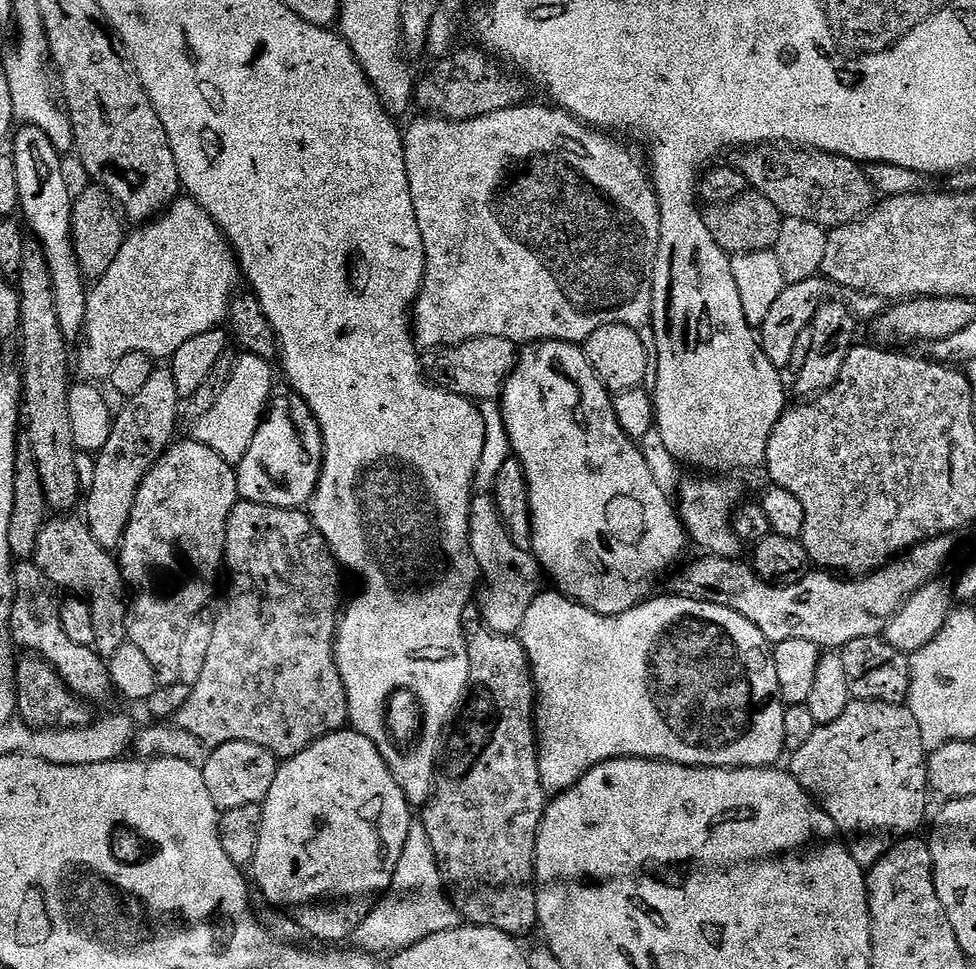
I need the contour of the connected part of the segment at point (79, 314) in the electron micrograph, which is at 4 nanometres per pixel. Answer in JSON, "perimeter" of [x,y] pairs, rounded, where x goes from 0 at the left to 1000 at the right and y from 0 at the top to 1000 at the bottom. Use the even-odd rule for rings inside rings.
{"perimeter":[[[20,130],[15,133],[16,146],[10,150],[10,156],[14,163],[14,171],[18,180],[18,200],[20,201],[19,218],[25,219],[24,230],[31,236],[45,258],[45,265],[49,271],[49,278],[53,284],[53,298],[55,299],[55,312],[59,320],[59,336],[64,336],[64,345],[71,353],[83,350],[90,323],[91,294],[88,292],[86,281],[82,278],[82,271],[78,265],[78,255],[74,252],[74,213],[76,198],[70,195],[70,186],[66,183],[66,169],[61,166],[63,158],[53,150],[53,143],[42,132]]]}

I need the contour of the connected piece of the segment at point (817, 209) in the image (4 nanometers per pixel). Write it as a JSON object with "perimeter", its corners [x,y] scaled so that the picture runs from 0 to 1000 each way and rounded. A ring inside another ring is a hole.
{"perimeter":[[[770,151],[759,161],[762,162],[756,173],[767,191],[789,204],[797,213],[800,224],[808,227],[834,229],[842,236],[851,237],[884,227],[899,209],[899,198],[884,172],[865,161],[817,155],[811,151]]]}

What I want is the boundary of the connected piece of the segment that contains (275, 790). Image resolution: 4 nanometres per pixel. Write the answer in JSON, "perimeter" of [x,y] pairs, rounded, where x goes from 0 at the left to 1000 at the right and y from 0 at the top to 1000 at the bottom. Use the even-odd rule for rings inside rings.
{"perimeter":[[[349,753],[349,754],[346,754],[346,755],[339,755],[339,757],[338,757],[338,759],[337,759],[337,760],[331,760],[331,761],[330,761],[330,763],[329,763],[329,764],[324,764],[324,765],[323,765],[323,766],[322,766],[322,767],[320,767],[320,769],[318,769],[318,771],[316,771],[316,772],[315,772],[315,773],[314,773],[314,774],[309,774],[309,775],[308,775],[308,776],[306,776],[306,778],[305,778],[305,779],[303,779],[303,780],[296,780],[296,781],[294,781],[294,783],[292,783],[292,784],[291,784],[291,785],[290,785],[290,787],[288,787],[288,788],[287,788],[287,789],[286,789],[286,792],[284,792],[284,795],[283,795],[283,802],[282,802],[282,803],[281,803],[281,811],[277,811],[277,819],[276,819],[276,820],[275,820],[275,822],[274,822],[274,824],[273,824],[273,825],[270,825],[270,829],[269,829],[269,831],[268,831],[268,833],[269,833],[269,836],[270,836],[270,839],[269,839],[269,840],[268,840],[268,852],[267,852],[267,853],[266,853],[266,860],[265,860],[265,861],[264,861],[264,877],[263,877],[263,878],[262,878],[262,880],[261,880],[261,881],[260,881],[260,885],[259,885],[259,886],[258,886],[258,891],[257,891],[257,893],[256,893],[256,899],[258,899],[258,904],[259,904],[259,905],[258,905],[258,904],[257,904],[257,907],[258,907],[258,908],[259,908],[259,909],[260,909],[260,912],[261,912],[261,908],[260,908],[260,907],[262,907],[262,912],[263,912],[263,914],[264,914],[264,915],[266,915],[266,921],[267,921],[267,923],[268,923],[268,924],[270,924],[270,925],[272,925],[272,927],[273,927],[273,928],[275,928],[275,929],[276,929],[276,931],[277,931],[277,932],[279,932],[279,933],[284,933],[284,935],[285,935],[285,936],[287,936],[287,937],[292,937],[292,939],[293,939],[293,940],[295,940],[295,941],[299,941],[299,945],[300,945],[300,947],[301,947],[301,948],[303,948],[303,949],[304,949],[304,951],[305,951],[305,953],[307,953],[307,954],[308,954],[308,956],[309,956],[309,957],[311,957],[311,958],[313,958],[313,960],[314,960],[314,961],[316,961],[316,962],[317,962],[317,964],[318,964],[318,965],[320,965],[320,966],[325,966],[325,968],[326,968],[326,969],[328,969],[328,970],[353,970],[353,971],[356,971],[356,970],[357,970],[357,969],[358,969],[358,967],[360,967],[360,965],[361,965],[361,963],[362,963],[362,962],[364,962],[364,961],[365,961],[365,958],[366,958],[366,956],[367,956],[367,955],[369,955],[369,953],[370,953],[370,951],[372,951],[372,949],[373,949],[373,948],[374,948],[374,947],[375,947],[375,943],[376,943],[376,942],[377,942],[377,940],[379,940],[379,939],[380,939],[380,938],[381,938],[381,934],[382,934],[382,933],[384,933],[384,932],[385,932],[385,930],[386,930],[386,928],[387,928],[387,926],[388,926],[388,925],[389,925],[389,924],[390,924],[390,923],[392,923],[392,922],[394,922],[394,921],[397,921],[397,918],[398,918],[398,915],[399,915],[399,914],[400,914],[400,910],[401,910],[401,909],[402,909],[402,907],[403,907],[403,906],[404,906],[404,898],[405,898],[405,896],[406,896],[406,895],[407,895],[407,894],[408,894],[408,885],[412,885],[412,877],[413,877],[413,876],[414,876],[414,874],[415,874],[415,873],[416,873],[416,865],[417,865],[417,864],[418,864],[418,858],[420,858],[420,856],[422,856],[422,852],[423,852],[423,849],[424,849],[424,843],[422,843],[422,838],[421,838],[421,836],[420,836],[420,835],[418,835],[418,820],[419,820],[419,818],[418,818],[418,817],[417,817],[417,816],[416,816],[416,814],[414,814],[414,813],[413,813],[413,812],[412,812],[412,811],[411,811],[411,810],[410,810],[410,806],[409,806],[409,805],[407,805],[407,804],[406,804],[406,800],[405,800],[405,799],[403,799],[403,798],[402,798],[402,795],[401,795],[401,793],[399,793],[399,791],[398,791],[398,788],[397,788],[397,787],[395,787],[395,786],[394,786],[394,785],[393,785],[393,783],[392,783],[392,782],[391,782],[391,778],[390,778],[390,777],[389,777],[389,776],[388,776],[388,774],[387,774],[387,773],[386,773],[386,772],[385,772],[385,771],[384,771],[384,770],[383,770],[383,766],[379,766],[379,762],[375,762],[375,761],[374,761],[374,760],[372,760],[372,757],[371,757],[371,756],[370,756],[370,755],[366,755],[366,754],[364,754],[364,753]]]}

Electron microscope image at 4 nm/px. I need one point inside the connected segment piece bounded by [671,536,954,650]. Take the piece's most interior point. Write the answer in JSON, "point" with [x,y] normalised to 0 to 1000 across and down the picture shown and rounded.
{"point":[842,626]}

